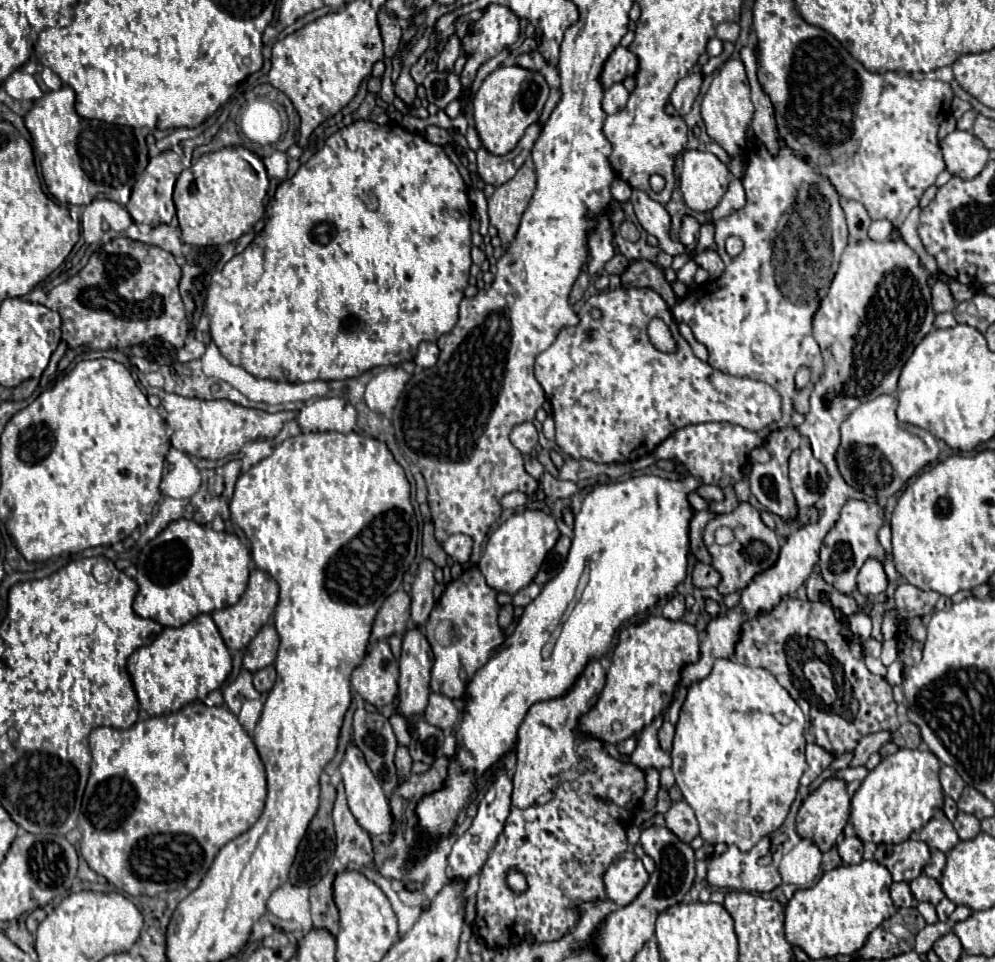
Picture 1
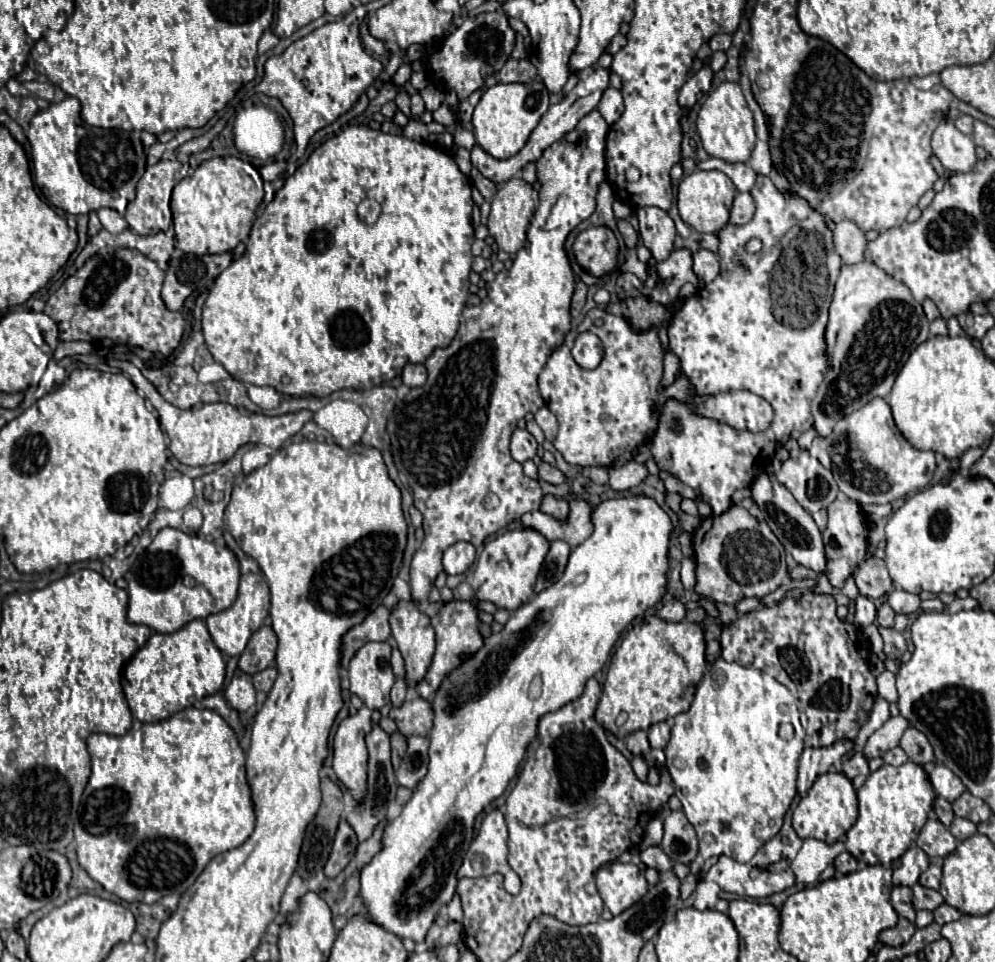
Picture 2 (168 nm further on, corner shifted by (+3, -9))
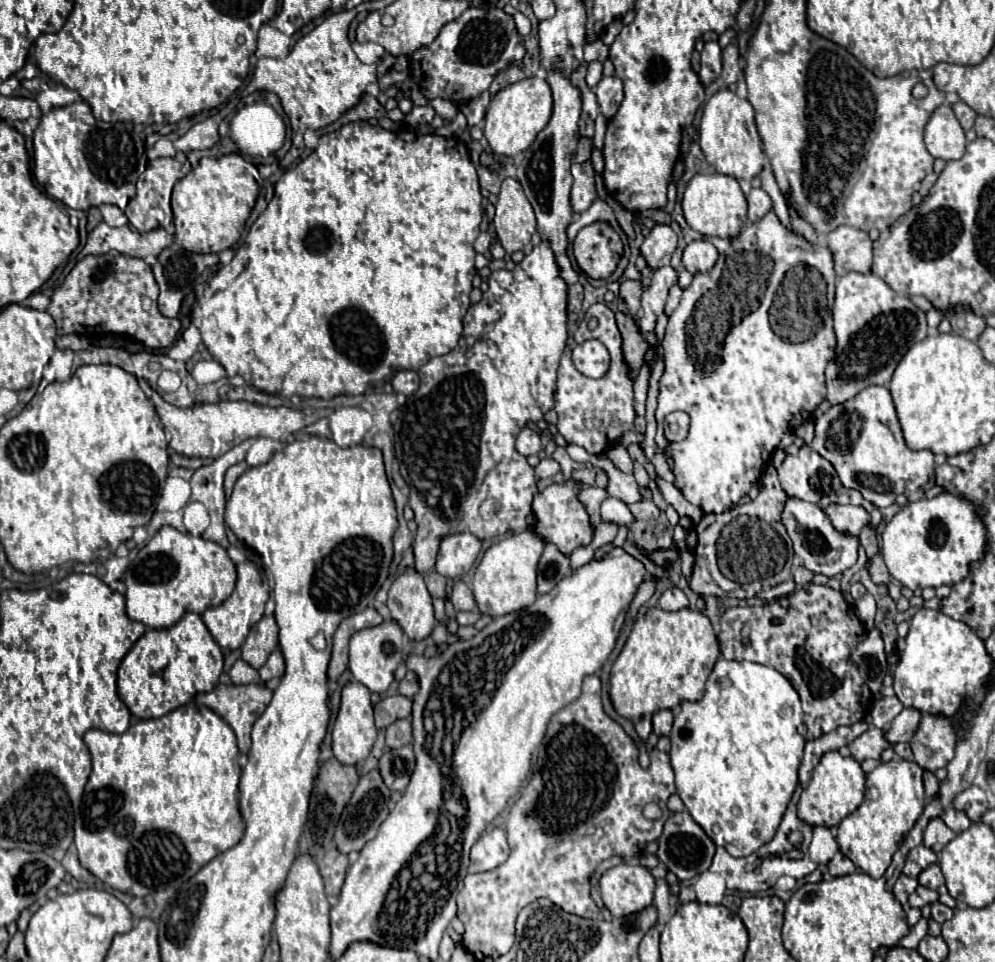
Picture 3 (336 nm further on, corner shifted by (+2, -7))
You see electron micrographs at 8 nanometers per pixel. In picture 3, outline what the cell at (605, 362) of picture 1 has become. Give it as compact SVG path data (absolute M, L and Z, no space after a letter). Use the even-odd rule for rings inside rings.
M596 303L592 305L580 327L574 333L574 343L582 343L586 339L598 339L602 341L608 349L610 349L610 371L602 377L602 379L588 379L582 373L576 371L576 367L572 365L570 359L570 347L564 351L562 359L560 359L560 367L558 367L558 389L556 389L556 407L554 411L558 413L558 433L568 441L568 443L576 443L580 447L584 447L588 453L596 455L602 453L604 447L612 445L624 431L628 431L634 423L634 409L632 409L632 381L626 377L626 363L622 357L622 337L620 331L616 327L614 321L614 313L604 305L604 303ZM594 317L598 319L596 329L588 329L588 319Z

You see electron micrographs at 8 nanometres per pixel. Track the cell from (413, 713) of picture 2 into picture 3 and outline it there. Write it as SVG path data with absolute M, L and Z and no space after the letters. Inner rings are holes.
M390 695L380 699L380 703L374 707L374 717L376 717L376 727L388 727L396 719L404 719L412 713L412 701L404 695Z

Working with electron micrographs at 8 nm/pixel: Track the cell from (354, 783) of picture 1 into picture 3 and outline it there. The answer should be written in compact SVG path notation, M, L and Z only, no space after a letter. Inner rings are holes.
M350 681L342 689L340 711L338 711L336 723L332 727L332 749L334 749L334 757L340 763L344 763L344 765L362 763L368 757L374 741L376 741L376 727L374 727L374 717L372 717L370 691L368 691L368 687L362 687L362 683Z

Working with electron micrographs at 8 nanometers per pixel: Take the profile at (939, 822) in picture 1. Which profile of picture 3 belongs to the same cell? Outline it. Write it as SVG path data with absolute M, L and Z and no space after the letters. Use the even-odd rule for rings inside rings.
M936 817L936 819L930 819L930 823L924 831L924 845L928 849L932 849L934 853L940 853L946 847L946 843L950 843L954 837L956 837L956 833L952 829L948 829L940 817Z

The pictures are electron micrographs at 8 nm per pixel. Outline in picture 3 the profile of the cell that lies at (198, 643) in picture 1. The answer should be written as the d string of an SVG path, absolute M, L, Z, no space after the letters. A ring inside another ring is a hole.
M186 613L176 625L168 629L148 629L134 647L126 653L118 667L118 697L138 719L154 719L162 717L196 697L196 693L212 691L218 685L218 677L222 673L224 657L218 643L212 639L204 621L196 613Z

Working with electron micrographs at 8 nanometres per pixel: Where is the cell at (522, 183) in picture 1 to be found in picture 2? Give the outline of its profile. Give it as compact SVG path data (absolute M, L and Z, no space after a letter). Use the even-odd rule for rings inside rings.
M521 177L499 185L491 201L491 215L487 221L489 235L495 239L499 249L515 255L523 247L535 205L533 187Z

